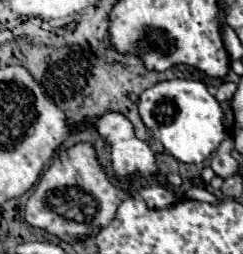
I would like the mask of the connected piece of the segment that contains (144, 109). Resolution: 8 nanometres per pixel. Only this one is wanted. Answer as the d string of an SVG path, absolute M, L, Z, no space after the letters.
M171 79L171 81L163 81L163 83L153 85L151 89L143 91L143 95L139 99L139 115L145 123L145 127L151 131L151 135L163 143L165 151L183 163L205 161L217 149L217 145L227 137L227 133L223 129L223 109L201 81Z

